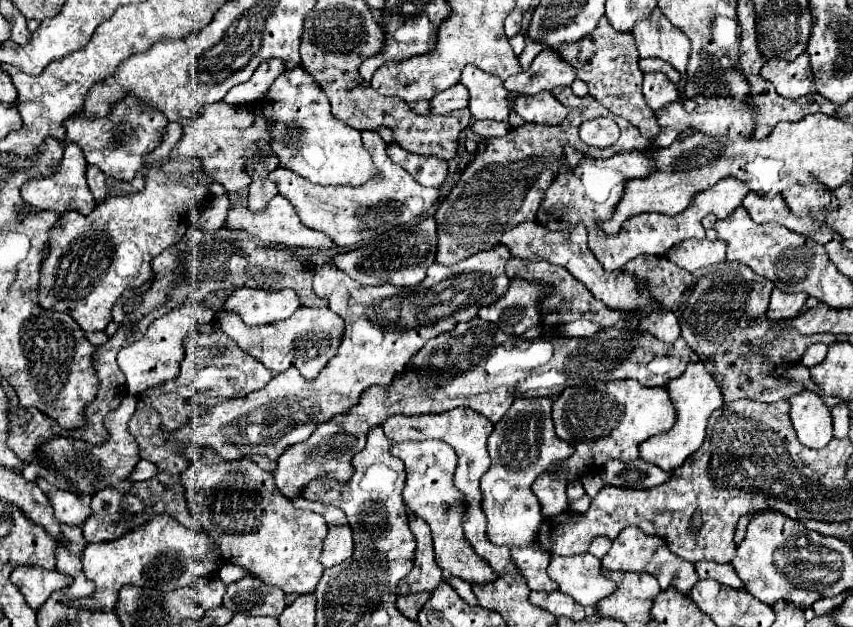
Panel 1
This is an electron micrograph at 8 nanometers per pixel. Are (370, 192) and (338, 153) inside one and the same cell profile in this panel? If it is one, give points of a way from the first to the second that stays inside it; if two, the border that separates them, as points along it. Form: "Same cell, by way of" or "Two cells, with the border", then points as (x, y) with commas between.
Two cells, with the border (310, 181), (320, 186), (360, 187), (369, 181), (380, 178), (380, 170), (374, 164), (370, 151), (365, 149), (363, 145), (361, 132)

